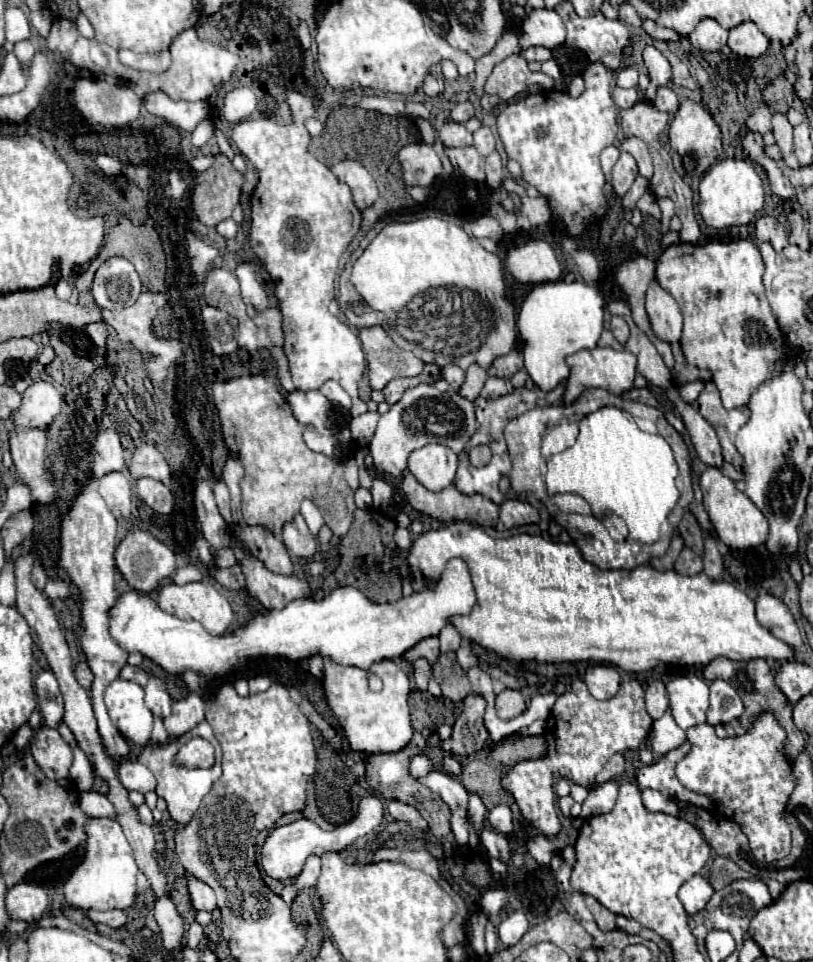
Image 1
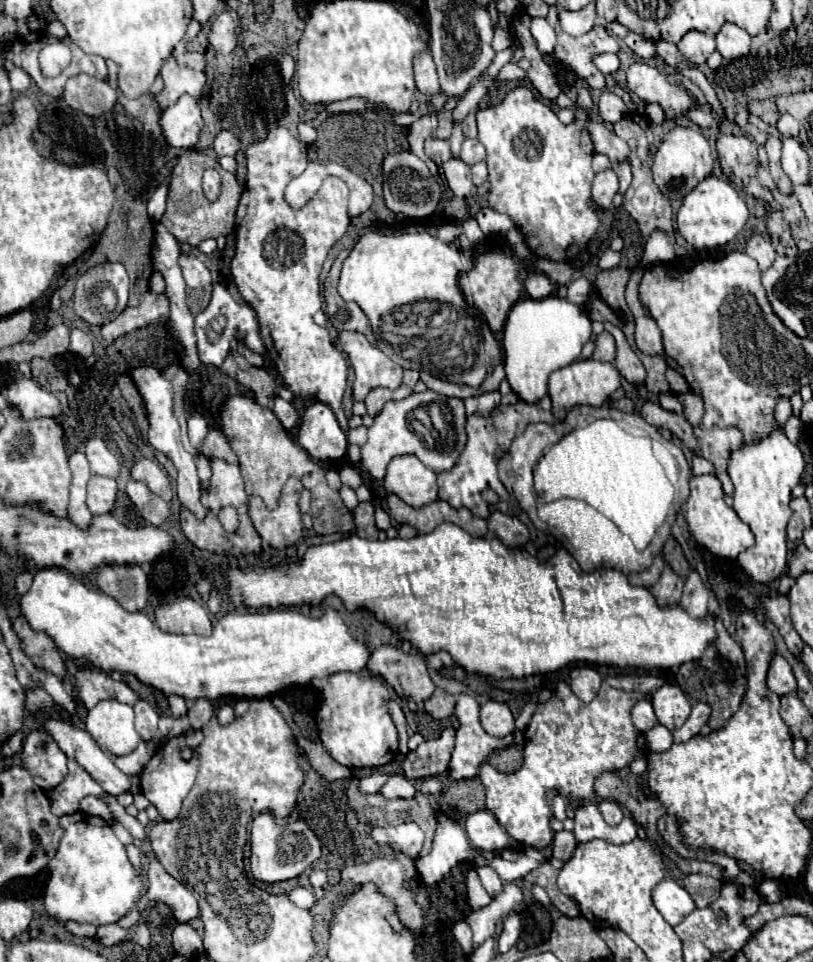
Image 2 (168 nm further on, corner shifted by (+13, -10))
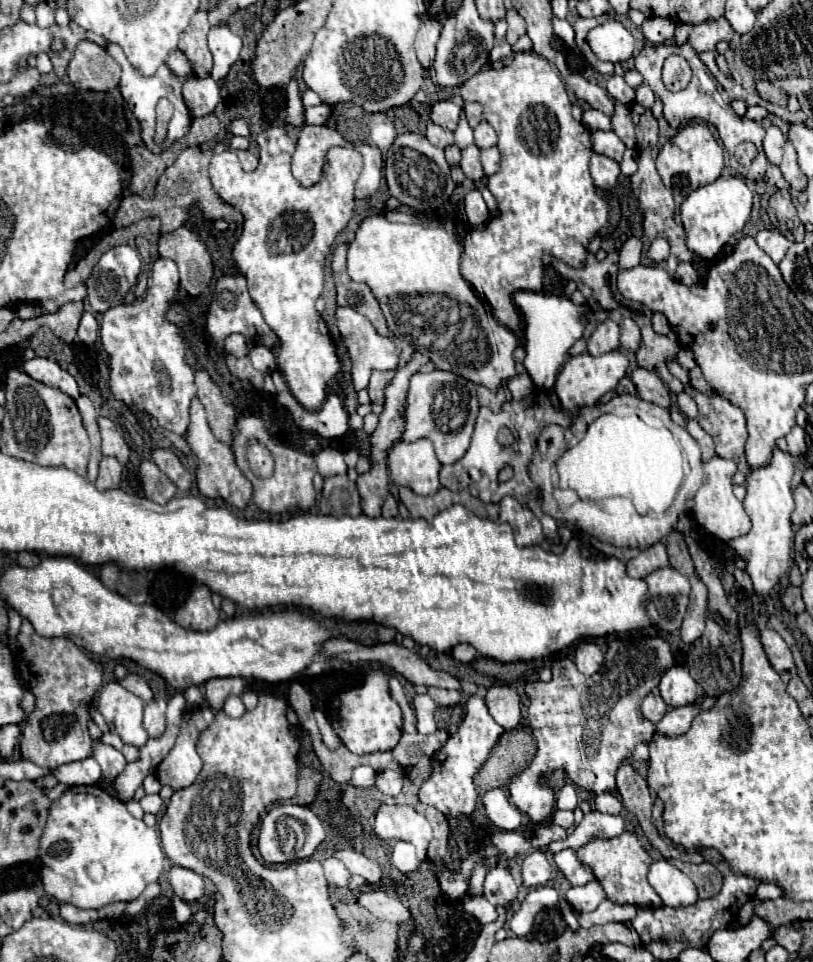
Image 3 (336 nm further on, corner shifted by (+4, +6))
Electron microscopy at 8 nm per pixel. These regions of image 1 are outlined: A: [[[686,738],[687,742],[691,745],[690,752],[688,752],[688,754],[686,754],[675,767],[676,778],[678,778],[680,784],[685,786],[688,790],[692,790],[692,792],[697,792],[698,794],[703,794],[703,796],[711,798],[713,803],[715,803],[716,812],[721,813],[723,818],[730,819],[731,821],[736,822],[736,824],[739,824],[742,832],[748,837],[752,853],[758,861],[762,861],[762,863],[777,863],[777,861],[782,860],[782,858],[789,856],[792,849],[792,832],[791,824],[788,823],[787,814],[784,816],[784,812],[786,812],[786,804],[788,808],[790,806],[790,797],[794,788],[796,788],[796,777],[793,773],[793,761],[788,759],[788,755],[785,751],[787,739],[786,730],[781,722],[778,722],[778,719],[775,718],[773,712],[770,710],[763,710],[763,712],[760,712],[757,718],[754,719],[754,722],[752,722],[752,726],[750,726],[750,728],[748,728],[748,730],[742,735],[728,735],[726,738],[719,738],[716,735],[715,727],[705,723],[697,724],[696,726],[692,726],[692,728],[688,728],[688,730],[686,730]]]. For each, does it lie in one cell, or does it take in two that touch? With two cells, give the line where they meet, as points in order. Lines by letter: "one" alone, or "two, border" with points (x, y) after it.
A: one

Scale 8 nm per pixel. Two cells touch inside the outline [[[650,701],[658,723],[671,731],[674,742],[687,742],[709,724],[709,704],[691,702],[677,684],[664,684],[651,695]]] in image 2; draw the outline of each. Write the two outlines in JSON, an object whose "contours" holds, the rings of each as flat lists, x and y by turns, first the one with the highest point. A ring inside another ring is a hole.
{"contours":[[[666,683,650,697,658,723,673,733,689,719,693,702,677,684]],[[693,702,692,712,689,719,682,724,681,728,673,731,674,742,687,742,709,724,712,709,706,702]]]}

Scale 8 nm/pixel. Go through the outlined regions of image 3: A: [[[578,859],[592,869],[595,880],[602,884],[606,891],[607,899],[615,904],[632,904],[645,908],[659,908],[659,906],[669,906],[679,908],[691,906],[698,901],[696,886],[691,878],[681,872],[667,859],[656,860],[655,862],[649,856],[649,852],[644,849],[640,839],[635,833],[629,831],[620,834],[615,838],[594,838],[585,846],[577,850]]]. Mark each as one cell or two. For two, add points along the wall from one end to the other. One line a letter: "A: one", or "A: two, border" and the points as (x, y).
A: two, border (652, 860), (647, 870), (646, 879), (663, 905)

